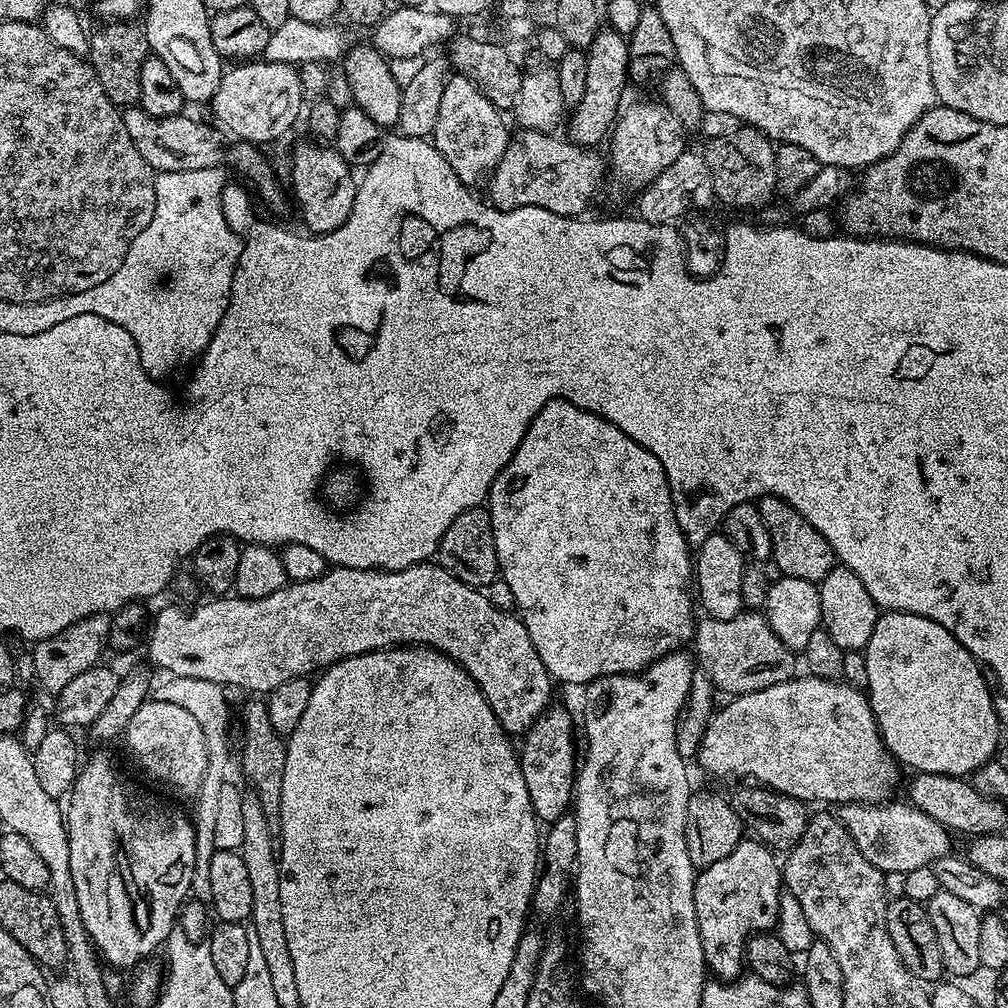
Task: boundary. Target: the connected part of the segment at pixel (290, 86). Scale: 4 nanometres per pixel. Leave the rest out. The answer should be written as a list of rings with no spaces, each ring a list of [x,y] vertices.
[[[250,60],[239,63],[221,75],[219,85],[210,101],[210,107],[232,136],[248,140],[258,146],[284,135],[301,117],[304,108],[304,90],[295,65],[289,63]]]

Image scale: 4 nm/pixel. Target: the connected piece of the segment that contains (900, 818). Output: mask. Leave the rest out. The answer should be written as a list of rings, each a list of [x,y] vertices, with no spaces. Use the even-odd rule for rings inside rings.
[[[911,802],[896,804],[842,804],[838,808],[838,819],[844,829],[854,838],[854,846],[873,864],[879,872],[898,871],[902,873],[932,866],[936,860],[953,851],[950,833],[930,814],[922,814]]]

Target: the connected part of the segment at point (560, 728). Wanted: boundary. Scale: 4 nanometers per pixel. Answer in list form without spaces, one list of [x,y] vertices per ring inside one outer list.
[[[550,706],[533,722],[532,727],[523,733],[524,745],[518,748],[522,778],[526,778],[526,791],[530,794],[530,806],[534,806],[534,814],[540,822],[551,822],[569,815],[576,790],[578,736],[572,733],[571,714],[564,708],[556,707]]]

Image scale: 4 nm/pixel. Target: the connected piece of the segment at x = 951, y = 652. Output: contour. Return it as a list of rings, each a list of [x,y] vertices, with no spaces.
[[[885,611],[877,615],[874,634],[870,634],[870,642],[862,651],[868,679],[866,695],[880,728],[880,736],[893,760],[905,769],[912,768],[913,773],[968,778],[997,755],[1002,729],[994,710],[994,692],[984,681],[985,669],[960,645],[958,638],[946,630],[946,626],[928,616]]]

